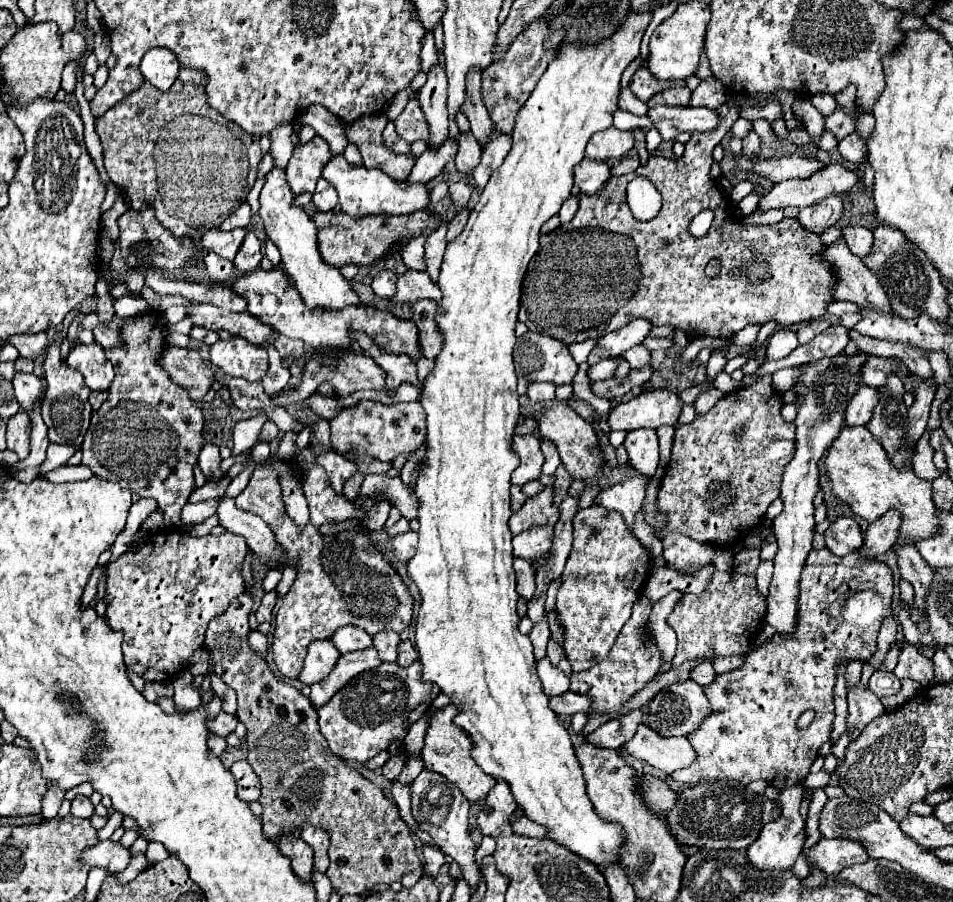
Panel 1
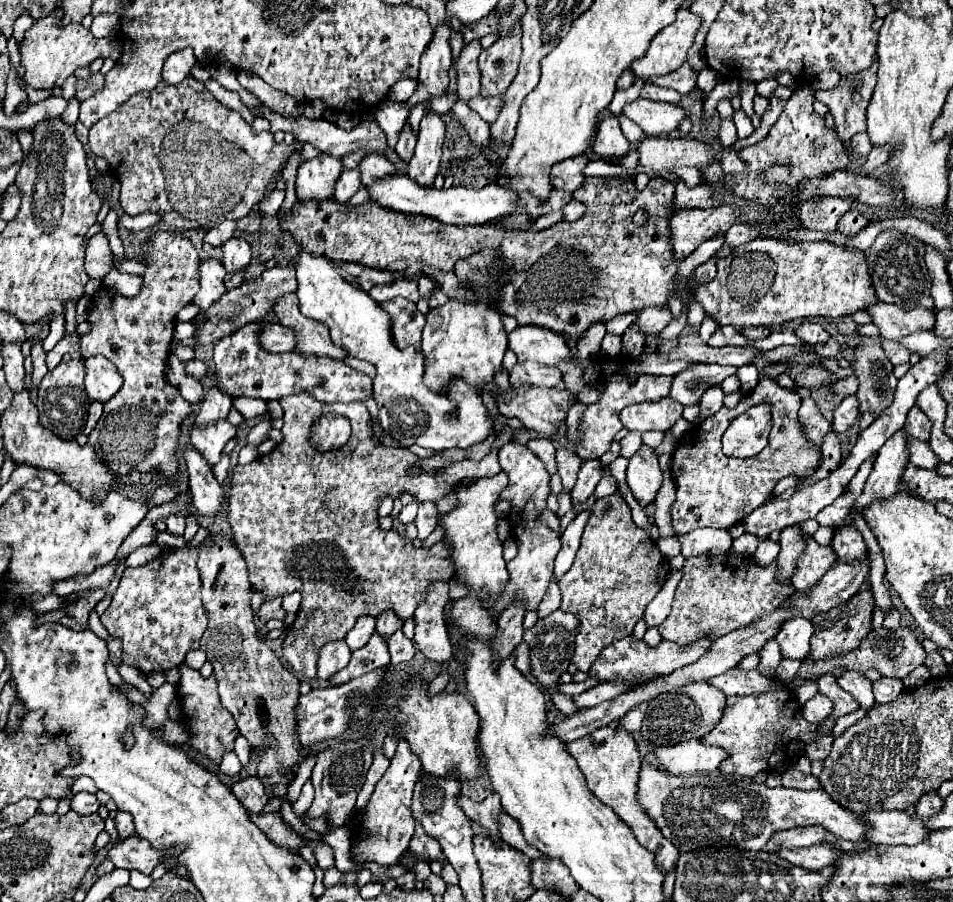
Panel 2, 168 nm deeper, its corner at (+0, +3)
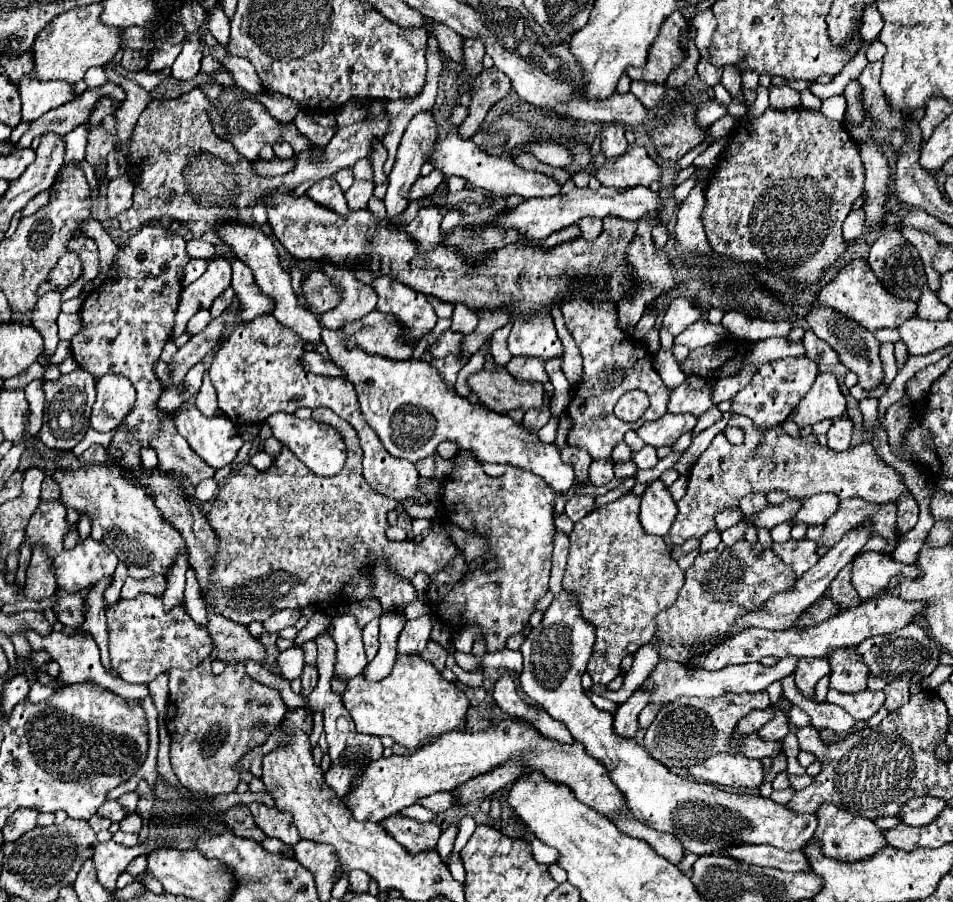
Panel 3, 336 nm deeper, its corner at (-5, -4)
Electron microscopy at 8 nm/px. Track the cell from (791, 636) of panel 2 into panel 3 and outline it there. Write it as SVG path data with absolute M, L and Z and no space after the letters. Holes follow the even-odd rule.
M798 658L794 680L804 696L814 698L814 686L826 674L830 674L830 664L826 658Z

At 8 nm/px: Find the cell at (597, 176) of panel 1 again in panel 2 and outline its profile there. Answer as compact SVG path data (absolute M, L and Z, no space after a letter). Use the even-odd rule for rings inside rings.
M577 155L577 157L569 157L561 163L555 163L551 167L549 179L553 189L563 189L573 193L575 189L579 189L583 185L583 169L587 165L587 157L585 155Z

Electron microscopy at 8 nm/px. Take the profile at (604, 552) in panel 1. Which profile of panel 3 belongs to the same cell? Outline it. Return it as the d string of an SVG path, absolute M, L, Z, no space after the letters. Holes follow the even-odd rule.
M624 494L616 502L592 510L588 516L574 524L570 532L570 554L564 572L564 590L570 592L582 612L582 618L596 626L596 644L588 660L588 674L598 684L608 684L620 674L620 662L626 654L636 650L654 636L654 616L666 610L678 596L684 584L684 570L670 558L670 550L664 540L644 532L638 520L640 496Z

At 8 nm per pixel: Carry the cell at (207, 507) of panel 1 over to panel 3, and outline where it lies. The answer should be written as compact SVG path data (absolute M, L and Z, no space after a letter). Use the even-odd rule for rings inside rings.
M192 566L186 570L186 590L184 590L184 604L186 604L186 610L188 614L192 616L192 620L196 624L202 624L206 626L206 606L204 606L204 600L200 596L200 586L198 586L198 580L196 580L196 572L192 570Z

